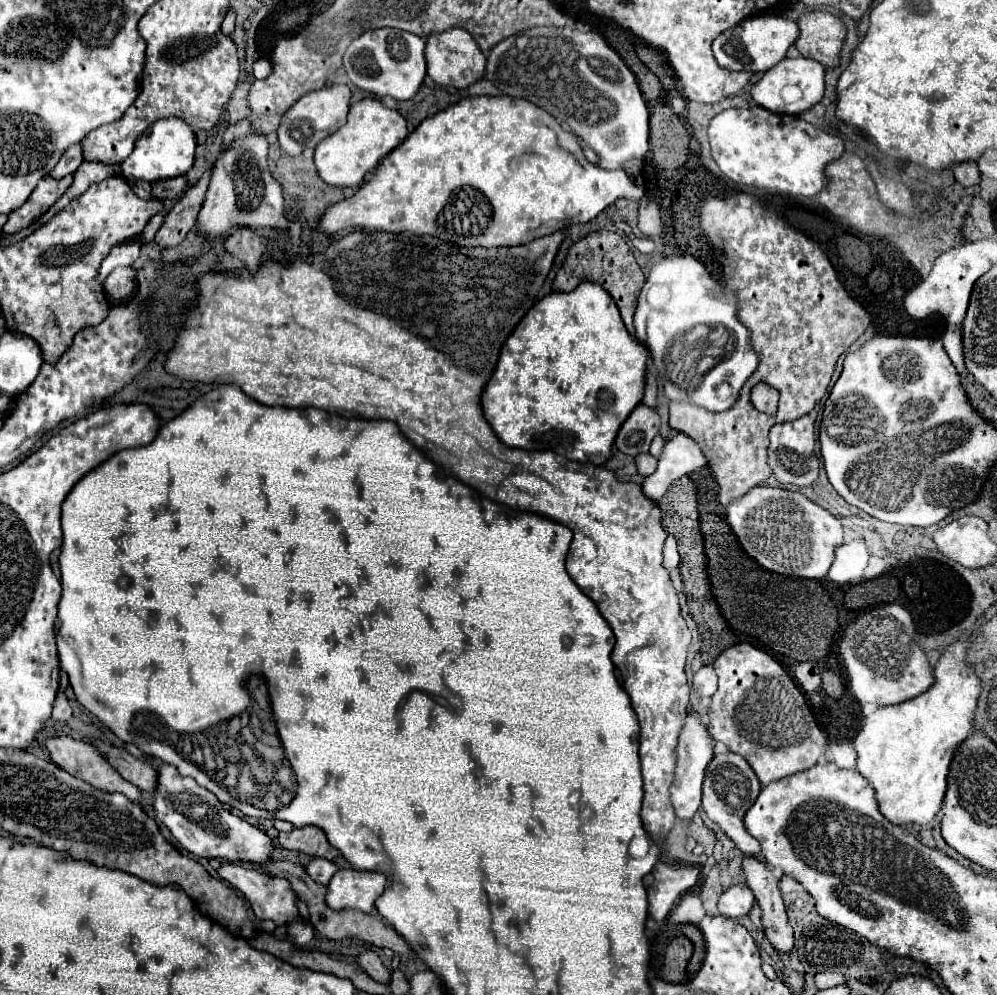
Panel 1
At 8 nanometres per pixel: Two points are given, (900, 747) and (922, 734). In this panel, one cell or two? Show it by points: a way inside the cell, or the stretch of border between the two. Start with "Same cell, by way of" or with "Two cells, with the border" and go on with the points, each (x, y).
Same cell, by way of (921, 743)

